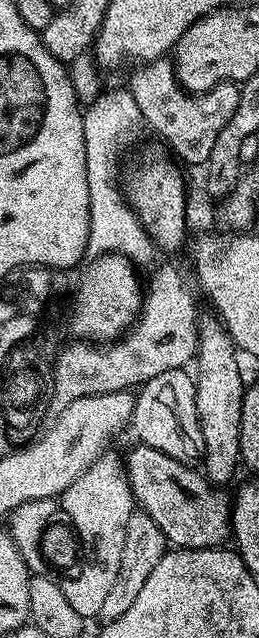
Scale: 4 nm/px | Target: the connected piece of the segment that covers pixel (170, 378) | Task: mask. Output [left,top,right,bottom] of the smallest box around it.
[131,367,204,466]

